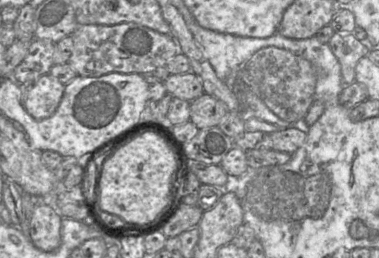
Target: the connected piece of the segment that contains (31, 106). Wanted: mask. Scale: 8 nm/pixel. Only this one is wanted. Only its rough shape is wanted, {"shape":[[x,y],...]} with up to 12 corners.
{"shape":[[49,74],[30,83],[24,108],[52,116],[65,85]]}

